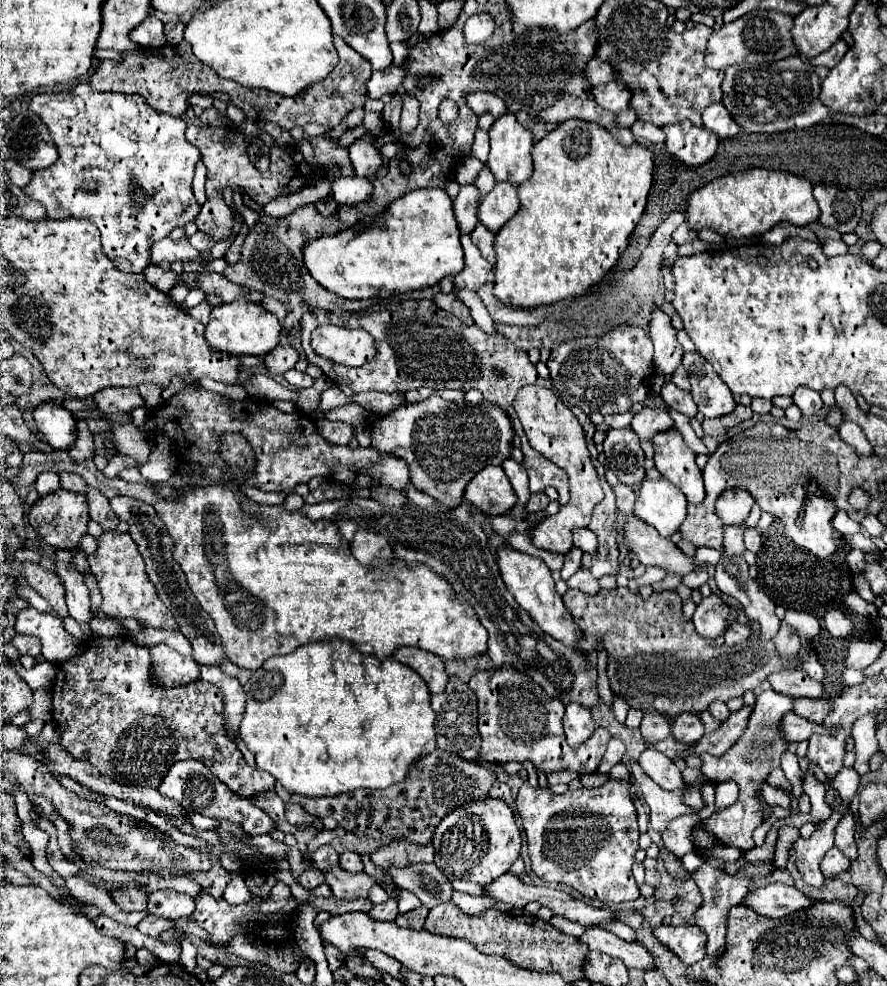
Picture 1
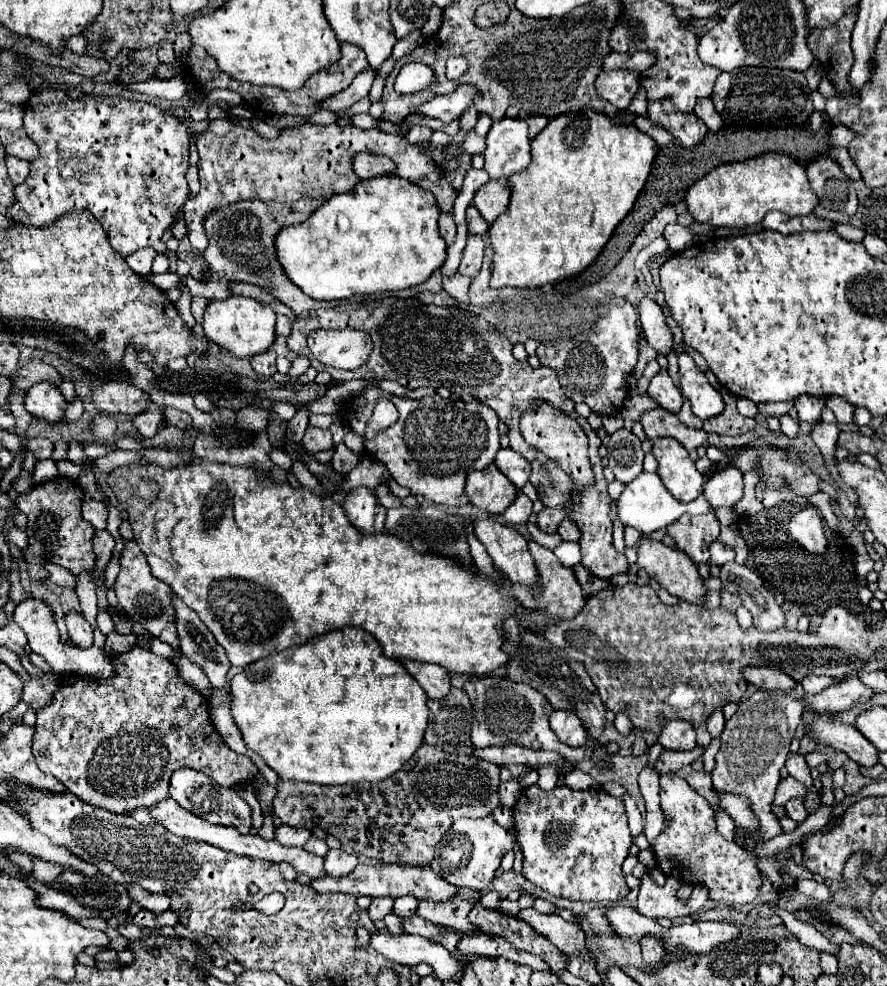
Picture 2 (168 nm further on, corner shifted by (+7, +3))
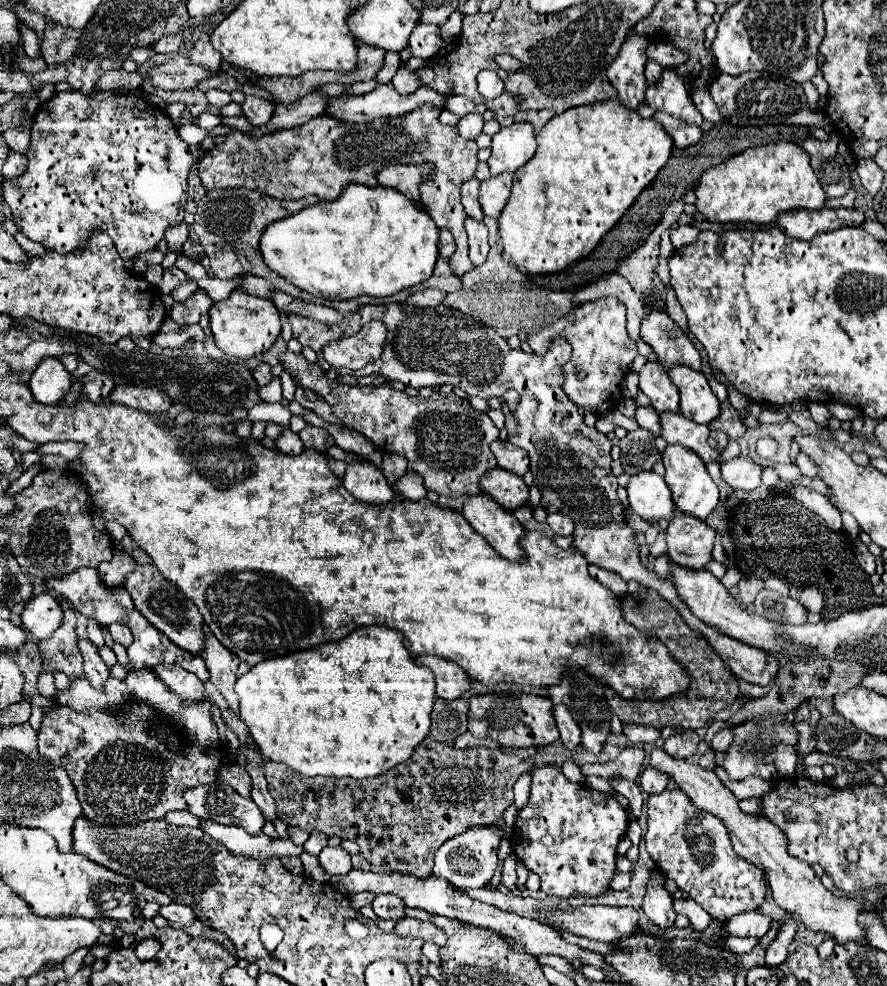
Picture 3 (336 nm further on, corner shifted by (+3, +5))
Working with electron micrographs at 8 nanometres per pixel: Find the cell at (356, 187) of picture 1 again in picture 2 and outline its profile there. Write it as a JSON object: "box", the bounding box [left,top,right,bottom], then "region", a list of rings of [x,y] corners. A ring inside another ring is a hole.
{"box":[276,174,446,300],"region":[[[392,174],[368,178],[354,190],[334,194],[326,200],[308,222],[284,226],[276,234],[276,256],[288,278],[314,300],[342,300],[354,294],[374,294],[386,290],[404,290],[426,282],[446,260],[446,242],[438,232],[440,210],[432,192]]]}

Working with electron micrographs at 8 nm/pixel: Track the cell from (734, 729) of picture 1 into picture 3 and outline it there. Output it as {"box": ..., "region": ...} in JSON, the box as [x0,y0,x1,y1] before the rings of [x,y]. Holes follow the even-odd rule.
{"box":[640,766,668,794],"region":[[[646,766],[642,776],[640,776],[640,788],[648,794],[660,794],[668,786],[668,776],[666,772],[660,772],[658,768]]]}

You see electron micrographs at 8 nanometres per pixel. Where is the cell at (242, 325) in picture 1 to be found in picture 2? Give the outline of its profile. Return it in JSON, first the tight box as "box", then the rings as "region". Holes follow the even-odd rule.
{"box":[202,296,276,358],"region":[[[230,296],[228,300],[208,302],[202,326],[204,326],[206,338],[216,342],[222,350],[228,350],[232,356],[238,356],[238,358],[244,358],[244,356],[250,358],[266,352],[272,346],[276,338],[274,324],[276,324],[276,314],[272,306],[260,304],[246,296]]]}

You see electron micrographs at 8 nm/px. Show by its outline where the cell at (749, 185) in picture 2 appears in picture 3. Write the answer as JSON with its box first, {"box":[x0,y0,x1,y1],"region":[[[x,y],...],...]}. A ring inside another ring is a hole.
{"box":[696,142,824,222],"region":[[[776,142],[744,150],[742,154],[706,170],[696,186],[696,208],[708,222],[776,222],[784,210],[824,208],[824,190],[810,168],[808,154],[792,142]]]}

